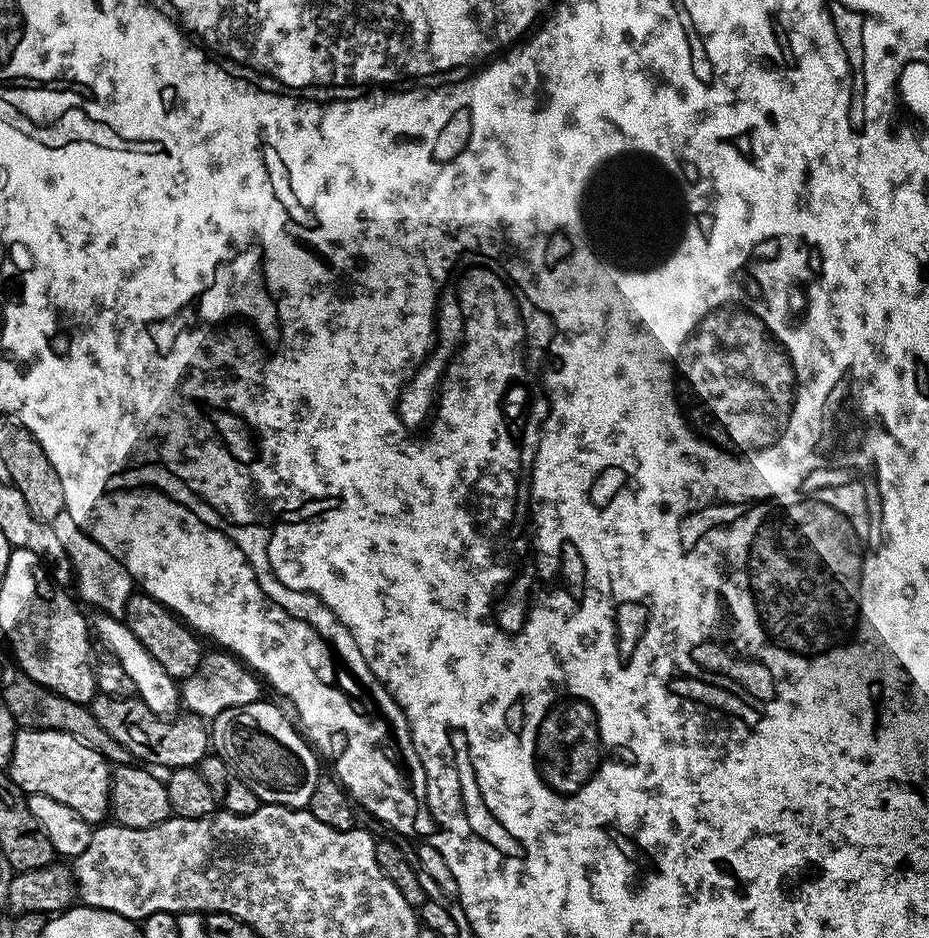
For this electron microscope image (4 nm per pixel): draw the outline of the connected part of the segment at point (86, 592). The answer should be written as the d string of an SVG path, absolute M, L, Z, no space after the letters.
M66 510L60 511L50 522L56 533L62 548L67 552L72 569L75 572L76 589L79 592L77 597L81 603L86 602L98 609L103 615L112 616L116 619L123 619L126 602L135 591L135 583L126 570L124 564L118 562L109 551L102 550L92 538L90 538Z

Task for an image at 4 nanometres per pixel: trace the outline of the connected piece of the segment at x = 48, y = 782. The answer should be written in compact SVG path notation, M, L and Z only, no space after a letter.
M41 728L17 731L10 775L24 793L54 798L54 802L70 806L74 814L90 825L99 825L109 815L108 791L112 785L109 761L90 750L90 746L74 742L70 734Z

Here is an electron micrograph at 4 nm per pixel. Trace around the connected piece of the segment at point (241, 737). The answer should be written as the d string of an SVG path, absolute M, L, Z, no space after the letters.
M261 698L255 700L253 704L234 706L230 710L222 710L222 714L214 717L210 724L211 751L220 756L222 762L226 762L226 766L233 768L239 776L252 785L254 794L261 804L307 809L315 784L322 775L321 761L312 745L302 735L301 729L286 722L285 716L281 715L275 702L267 704L266 700Z

